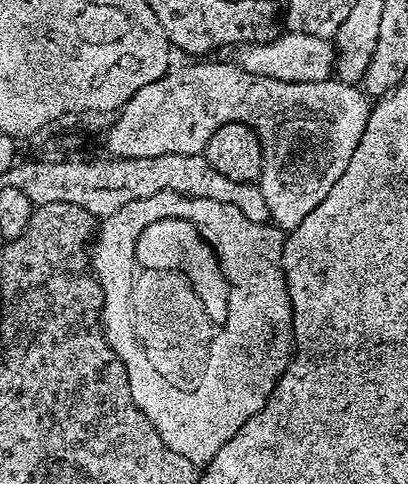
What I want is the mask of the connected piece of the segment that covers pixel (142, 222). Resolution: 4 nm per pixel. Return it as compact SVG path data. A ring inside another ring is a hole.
M162 190L161 192L157 192L157 196L145 196L145 200L133 200L133 204L125 204L125 208L121 208L117 212L113 212L112 214L109 215L108 218L102 219L102 221L98 223L97 237L93 243L93 249L91 251L91 268L94 273L95 279L99 281L99 283L101 284L101 292L103 293L103 312L101 315L101 321L103 323L103 332L107 336L107 342L113 348L113 352L117 352L117 356L125 364L125 372L129 376L129 392L133 396L133 400L135 401L135 406L137 407L137 409L140 410L141 412L145 412L145 416L153 424L153 428L157 428L157 432L161 436L161 440L165 440L165 444L169 448L173 448L173 452L178 452L180 456L185 456L185 460L189 460L190 462L192 462L193 465L197 467L202 468L206 466L207 463L213 460L213 456L217 456L217 452L221 452L221 448L227 443L228 436L237 433L237 431L239 431L239 429L241 428L241 424L245 424L245 420L243 419L243 414L248 414L249 416L257 416L257 412L261 412L265 408L265 404L269 400L269 396L277 388L277 384L281 380L281 376L287 370L287 365L291 363L291 355L295 353L295 333L293 332L293 312L291 311L291 297L289 296L289 292L287 291L287 281L285 280L285 276L283 275L283 243L284 241L285 241L284 231L280 230L278 226L274 224L268 224L267 222L254 222L253 220L249 220L248 217L245 216L245 212L241 212L241 208L233 208L233 204L225 204L221 200L201 200L200 198L187 198L185 197L184 194L178 194L177 192L169 192L168 190ZM166 218L176 218L177 220L188 221L189 224L198 227L200 237L202 237L204 241L206 241L207 243L210 243L211 246L215 248L219 248L220 247L219 245L223 245L223 252L221 250L221 263L222 263L223 274L224 276L227 277L227 279L230 279L229 329L231 328L231 331L228 332L227 343L225 343L223 346L223 370L215 371L215 368L209 368L208 370L206 370L205 373L201 376L201 386L195 389L195 396L193 398L190 398L188 402L159 402L159 398L163 398L163 394L155 394L155 390L151 390L151 358L149 356L149 348L147 347L147 338L145 336L137 336L133 332L133 324L135 322L138 324L139 330L143 330L147 326L147 322L151 319L151 278L156 278L156 276L160 273L160 271L157 271L157 270L145 270L139 266L138 260L135 259L135 249L137 248L137 240L138 240L138 237L141 236L141 232L144 232L145 228L148 228L149 224L153 224L154 221L165 220ZM211 433L219 434L219 435L217 435L216 438L211 438Z

